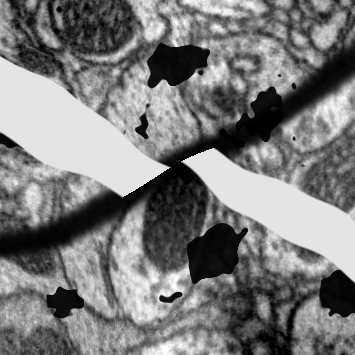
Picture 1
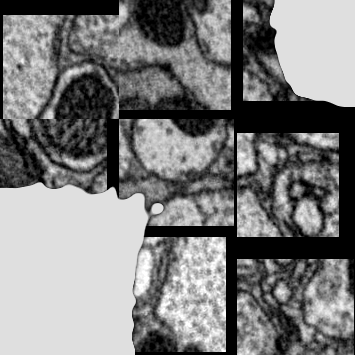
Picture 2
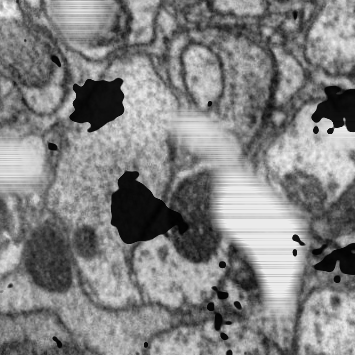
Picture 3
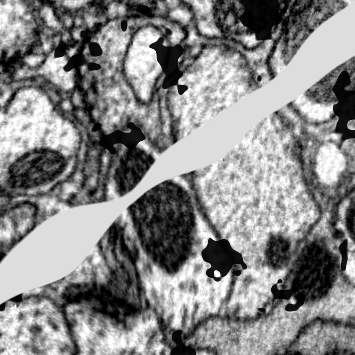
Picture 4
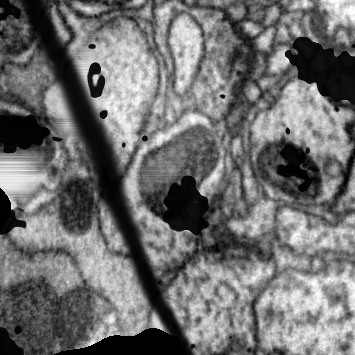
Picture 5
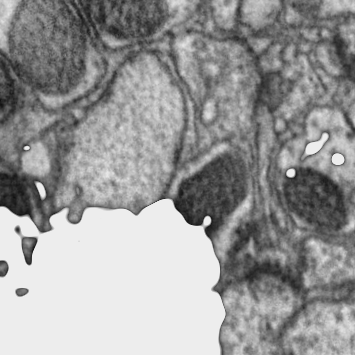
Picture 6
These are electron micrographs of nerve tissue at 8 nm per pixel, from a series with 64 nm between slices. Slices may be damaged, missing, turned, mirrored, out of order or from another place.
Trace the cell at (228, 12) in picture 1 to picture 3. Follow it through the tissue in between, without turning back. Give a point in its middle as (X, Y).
(234, 3)

